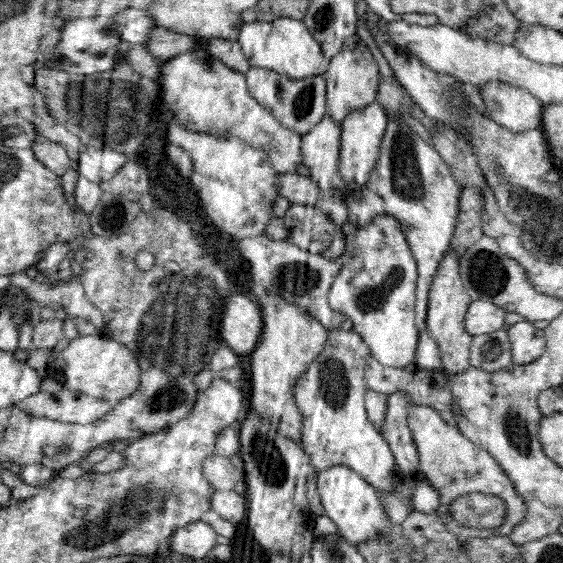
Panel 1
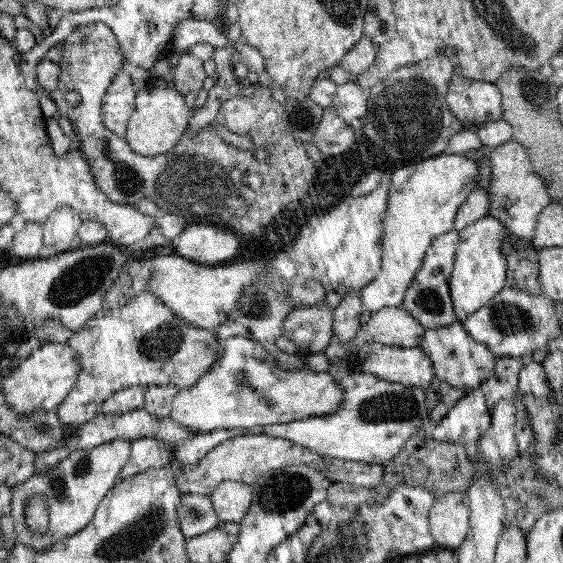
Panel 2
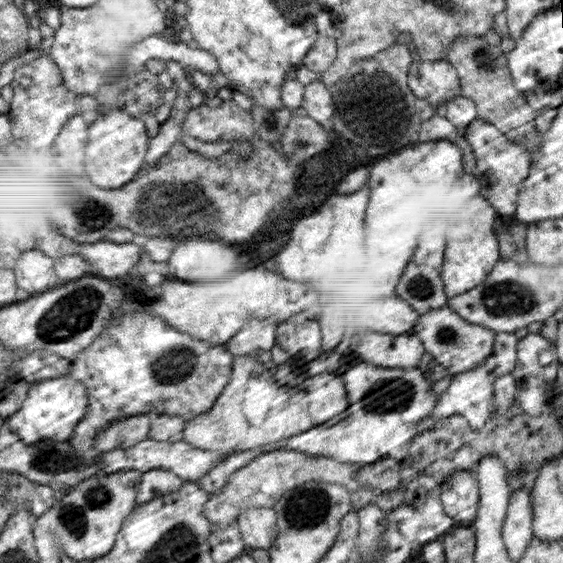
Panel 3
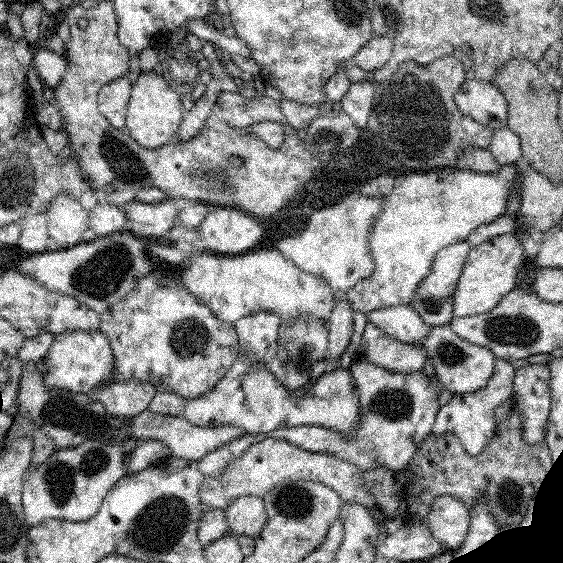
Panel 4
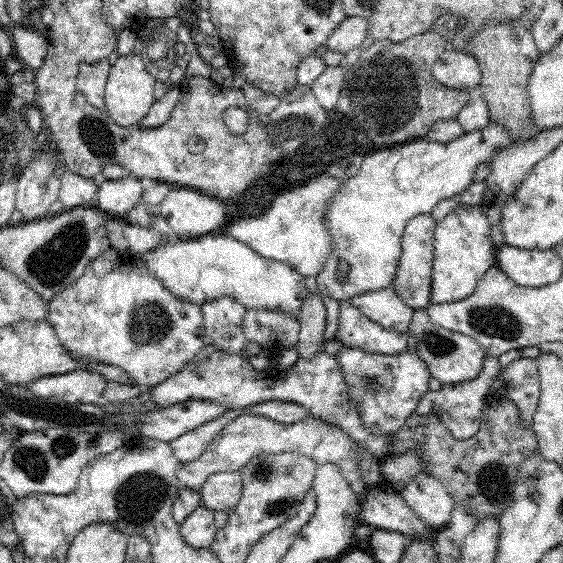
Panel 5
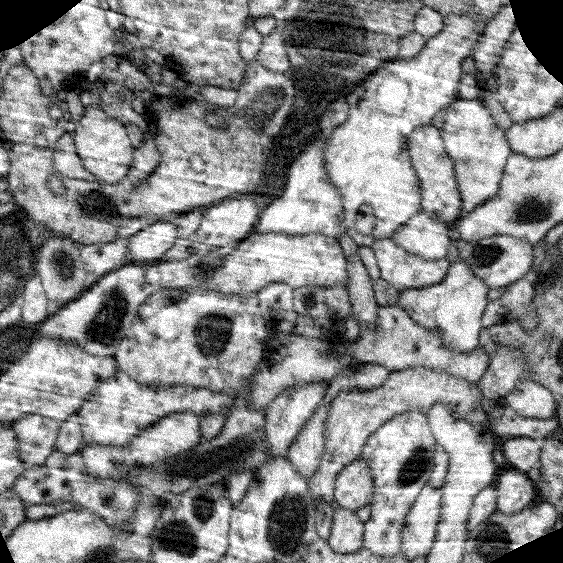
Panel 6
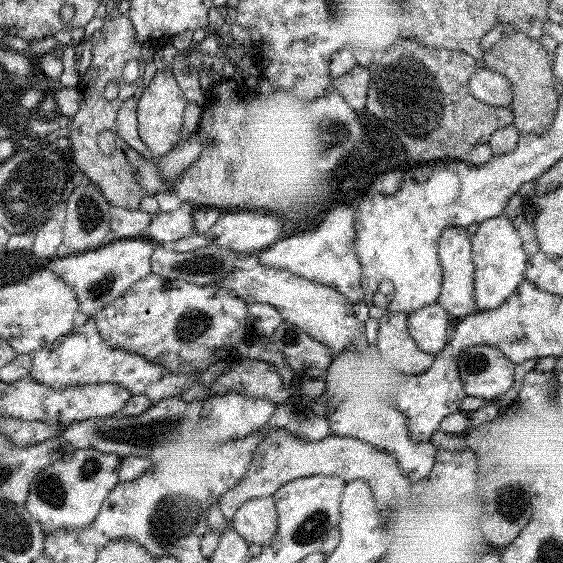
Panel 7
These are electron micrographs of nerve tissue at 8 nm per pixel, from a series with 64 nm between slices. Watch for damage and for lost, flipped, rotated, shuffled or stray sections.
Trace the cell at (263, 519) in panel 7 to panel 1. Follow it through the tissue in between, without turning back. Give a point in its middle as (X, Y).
(484, 317)

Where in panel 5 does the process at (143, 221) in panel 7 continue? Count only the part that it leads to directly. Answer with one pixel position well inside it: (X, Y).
(74, 190)

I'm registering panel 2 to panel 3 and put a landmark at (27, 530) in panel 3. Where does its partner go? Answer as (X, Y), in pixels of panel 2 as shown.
(10, 494)

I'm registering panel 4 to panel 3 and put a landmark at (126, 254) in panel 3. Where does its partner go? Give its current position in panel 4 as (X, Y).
(156, 218)

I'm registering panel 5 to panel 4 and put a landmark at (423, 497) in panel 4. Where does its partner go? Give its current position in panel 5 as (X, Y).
(402, 470)

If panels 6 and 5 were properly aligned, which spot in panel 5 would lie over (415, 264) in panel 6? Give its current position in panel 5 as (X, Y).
(375, 330)

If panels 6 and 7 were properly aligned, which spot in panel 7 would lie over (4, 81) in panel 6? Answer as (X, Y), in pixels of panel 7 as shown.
(102, 27)

